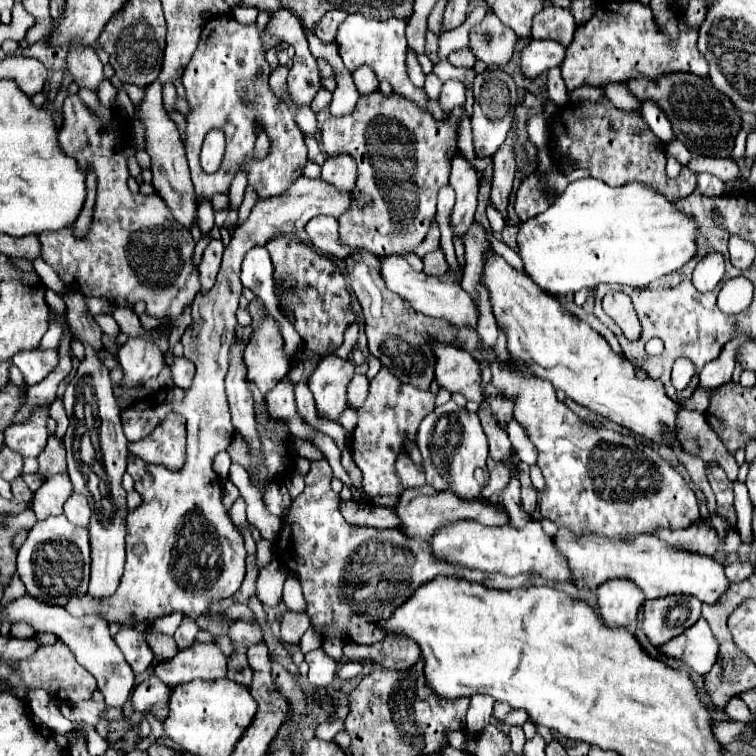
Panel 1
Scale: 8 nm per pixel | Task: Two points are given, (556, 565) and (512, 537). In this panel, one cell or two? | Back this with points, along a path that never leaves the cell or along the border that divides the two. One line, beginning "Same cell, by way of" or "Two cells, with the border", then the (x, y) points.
Same cell, by way of (544, 547)

